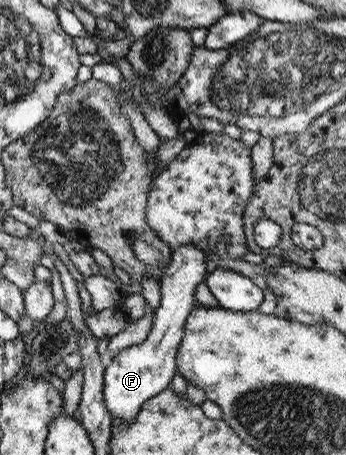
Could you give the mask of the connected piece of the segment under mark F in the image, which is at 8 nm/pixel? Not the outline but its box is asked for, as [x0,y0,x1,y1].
[102,243,207,422]

